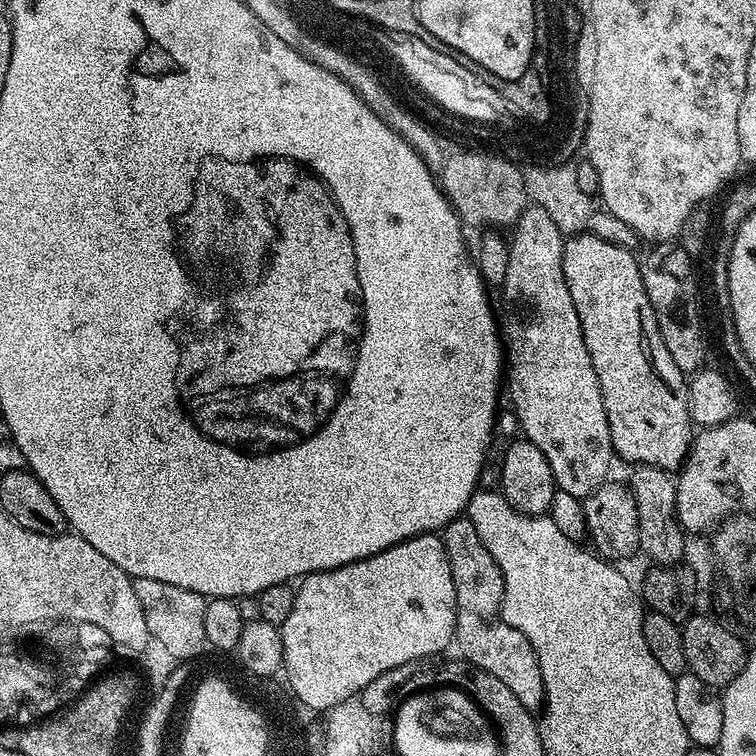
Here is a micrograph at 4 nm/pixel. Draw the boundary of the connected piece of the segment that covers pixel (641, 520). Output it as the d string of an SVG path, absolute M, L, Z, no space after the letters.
M649 464L633 467L630 487L638 506L638 526L640 527L640 552L652 559L656 566L676 566L684 556L686 533L676 518L676 480L665 469Z

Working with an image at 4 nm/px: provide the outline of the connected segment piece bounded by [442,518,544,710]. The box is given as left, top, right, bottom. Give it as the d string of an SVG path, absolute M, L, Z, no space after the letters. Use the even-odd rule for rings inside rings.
M467 518L451 520L442 530L446 558L450 562L450 574L454 578L456 595L456 635L455 647L460 647L459 655L469 664L494 674L530 710L544 707L544 679L538 666L538 658L522 630L511 628L497 619L500 603L504 600L504 579L498 562L486 550L474 522Z

